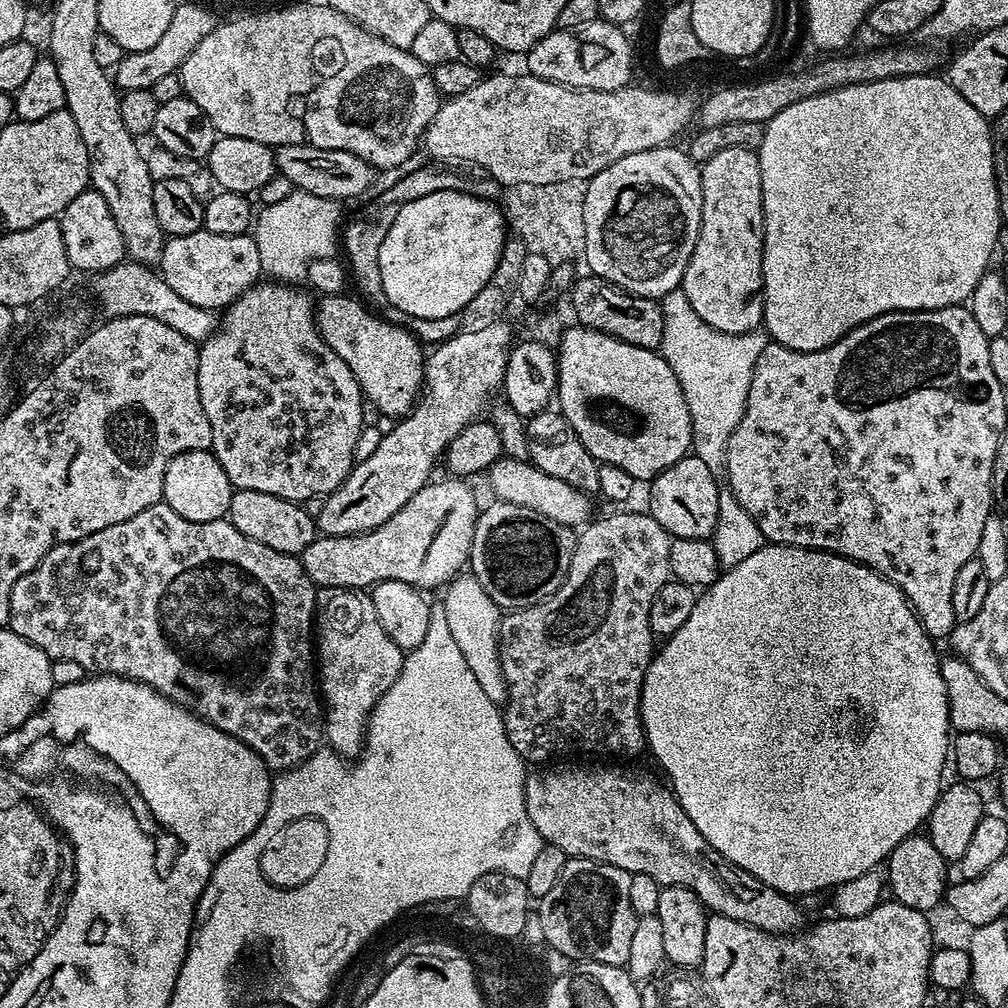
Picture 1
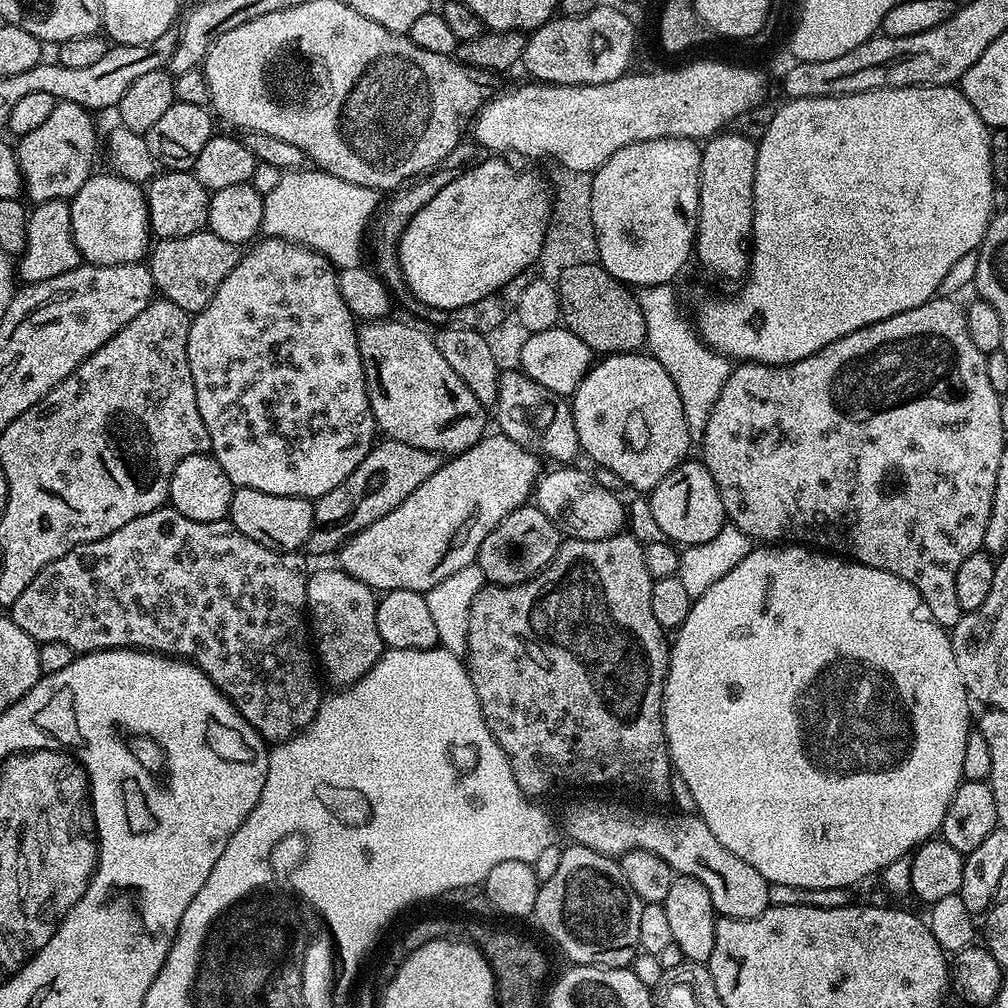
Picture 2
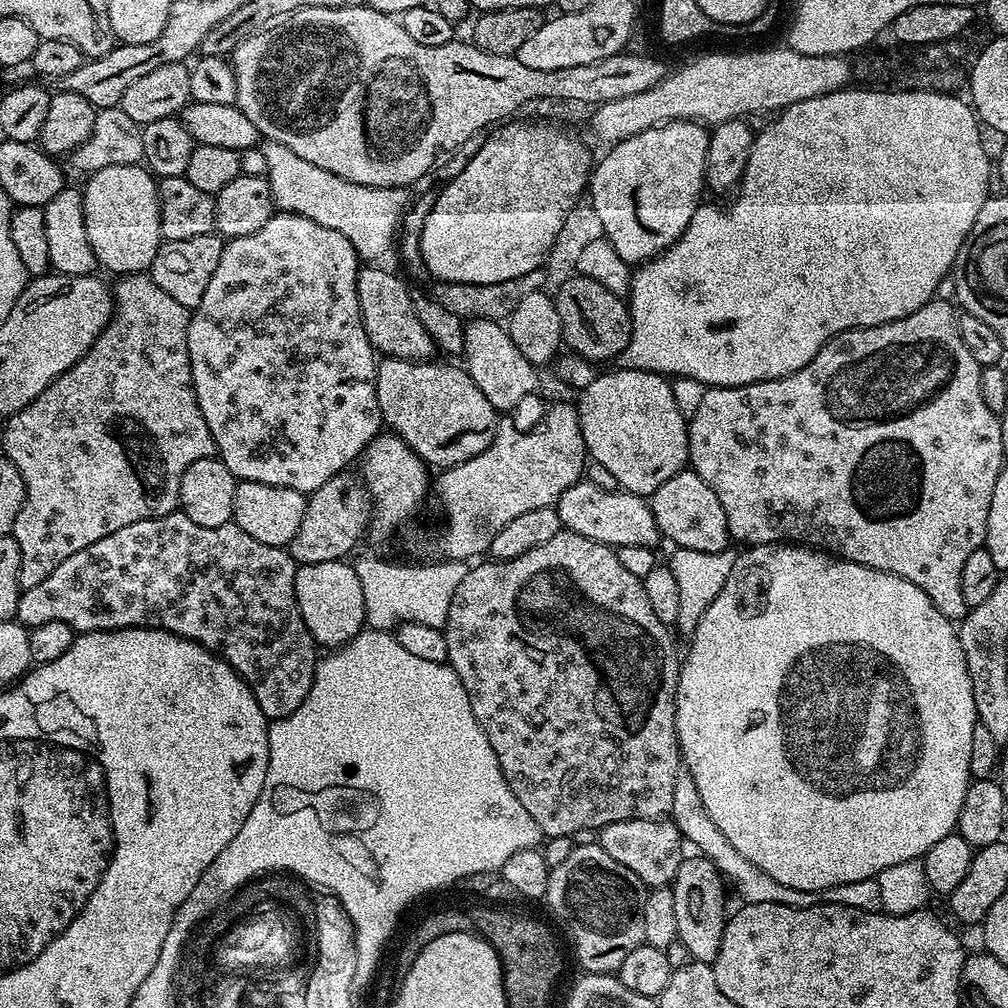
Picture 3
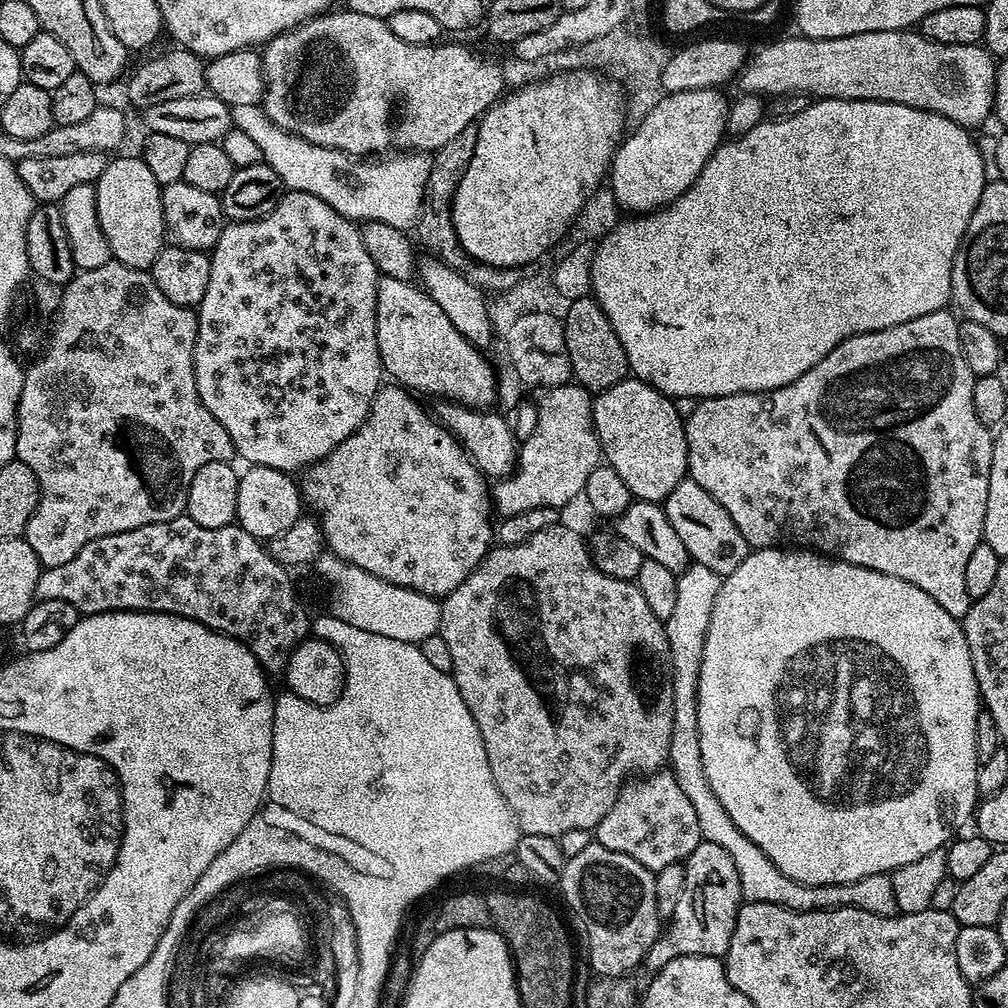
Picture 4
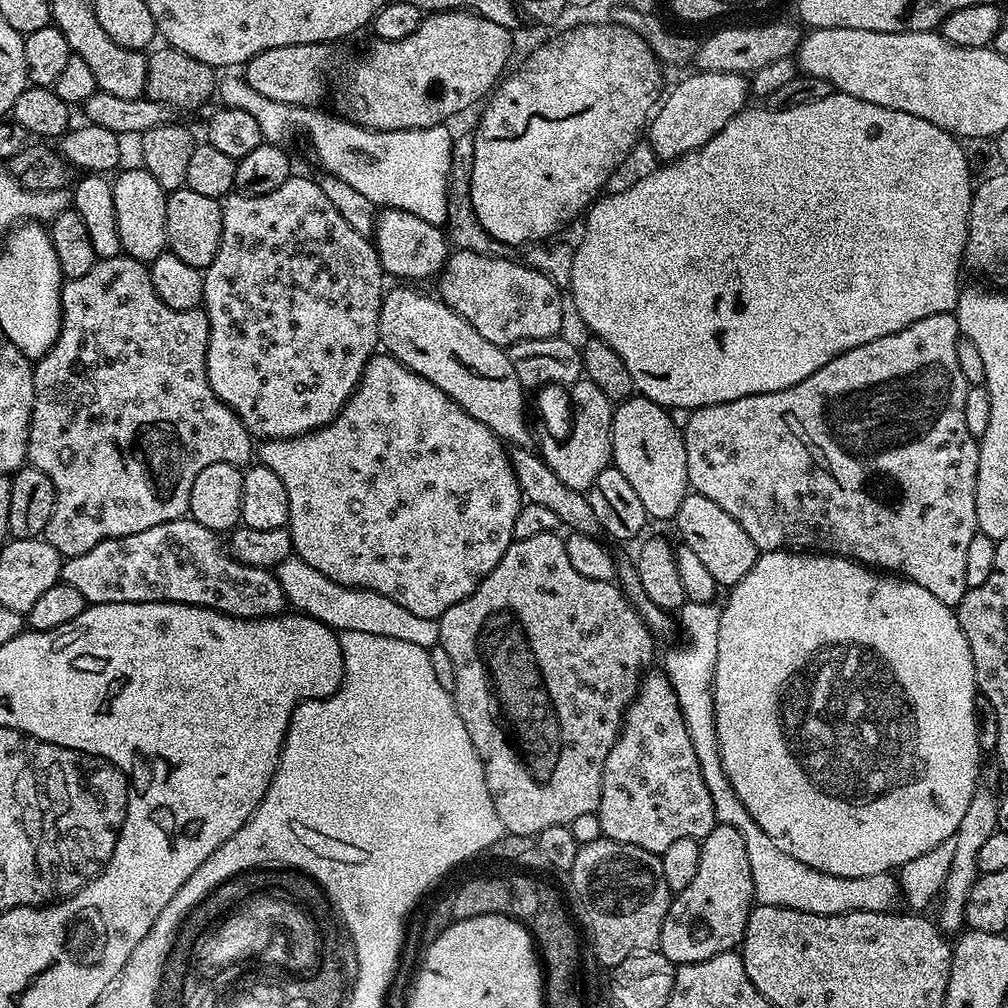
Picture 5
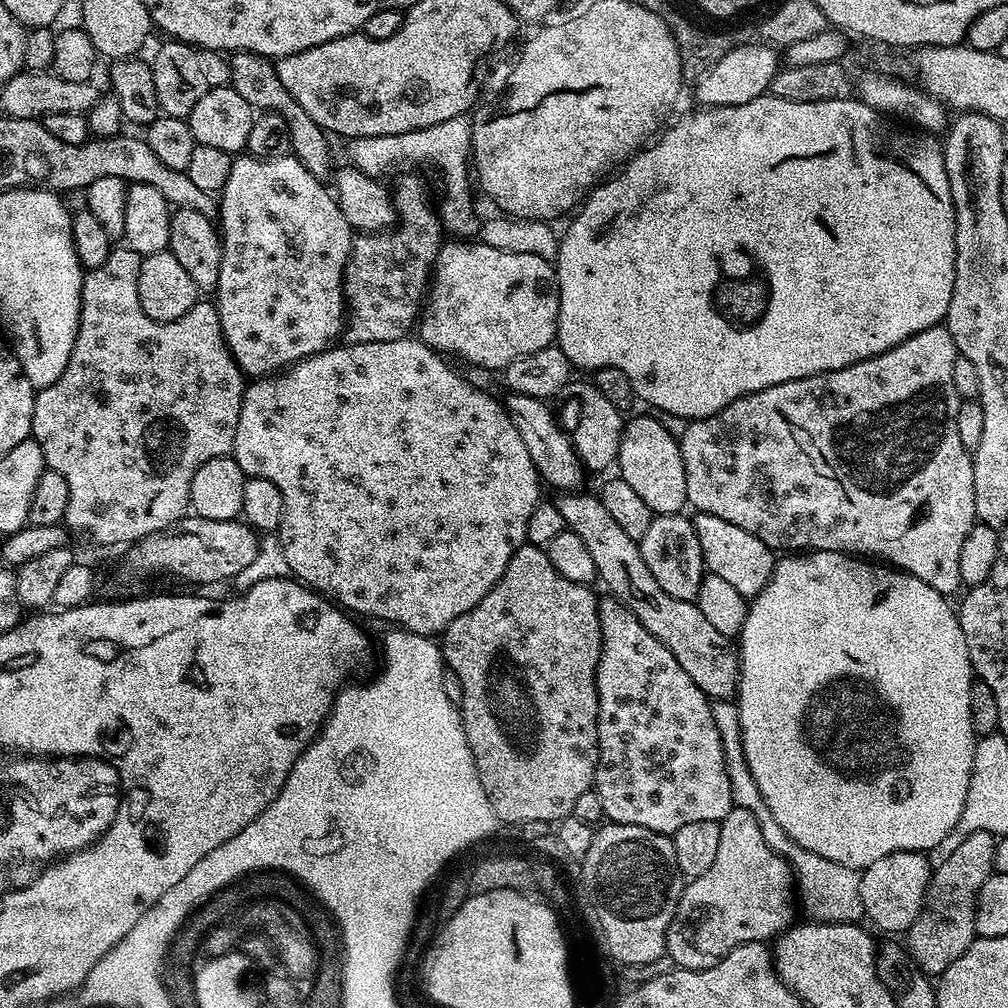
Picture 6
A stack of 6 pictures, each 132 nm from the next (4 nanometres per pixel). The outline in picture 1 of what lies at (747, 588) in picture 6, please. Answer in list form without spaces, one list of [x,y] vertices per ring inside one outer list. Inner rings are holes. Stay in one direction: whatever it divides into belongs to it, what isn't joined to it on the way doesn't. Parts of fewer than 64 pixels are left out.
[[[695,454],[683,456],[651,481],[647,511],[673,538],[709,539],[718,522],[718,498],[722,491],[716,480],[717,473],[712,472],[702,458]]]

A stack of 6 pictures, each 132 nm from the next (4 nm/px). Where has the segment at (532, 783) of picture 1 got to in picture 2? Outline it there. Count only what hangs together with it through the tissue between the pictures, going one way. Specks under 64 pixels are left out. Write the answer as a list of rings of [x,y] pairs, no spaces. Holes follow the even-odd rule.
[[[592,800],[589,804],[580,804],[568,812],[568,832],[575,843],[586,846],[603,856],[619,858],[630,850],[646,850],[650,854],[658,854],[662,862],[671,866],[673,873],[690,878],[698,878],[706,890],[710,890],[710,902],[720,916],[730,918],[754,918],[770,907],[768,902],[769,883],[750,866],[750,862],[742,862],[738,854],[726,850],[718,838],[714,838],[714,830],[706,826],[706,822],[696,814],[675,814],[676,816],[663,816],[660,812],[639,812],[628,804],[603,804],[600,800]]]

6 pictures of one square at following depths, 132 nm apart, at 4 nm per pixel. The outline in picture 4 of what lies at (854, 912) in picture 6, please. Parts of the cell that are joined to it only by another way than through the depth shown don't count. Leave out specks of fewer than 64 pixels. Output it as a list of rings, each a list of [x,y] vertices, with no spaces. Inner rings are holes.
[[[695,562],[689,563],[688,569],[676,577],[678,594],[674,610],[670,618],[664,621],[666,638],[670,642],[674,678],[674,730],[670,734],[668,764],[678,786],[682,786],[686,798],[690,798],[694,805],[701,837],[714,842],[714,846],[722,846],[722,850],[726,850],[726,854],[734,858],[740,895],[747,903],[770,902],[774,906],[799,912],[823,912],[826,908],[861,908],[879,916],[897,915],[898,901],[894,896],[889,873],[879,872],[858,878],[854,882],[826,886],[799,884],[786,878],[786,874],[782,874],[782,870],[778,870],[778,866],[774,866],[774,862],[770,862],[770,858],[766,858],[766,854],[762,854],[762,850],[758,850],[758,846],[754,846],[754,842],[750,842],[750,838],[746,838],[746,834],[742,834],[742,830],[734,826],[730,814],[726,814],[726,806],[722,806],[722,802],[718,802],[718,794],[710,790],[706,770],[702,770],[702,746],[698,746],[698,678],[702,670],[702,650],[706,646],[710,614],[714,610],[714,598],[718,598],[721,579],[720,575],[708,567]]]

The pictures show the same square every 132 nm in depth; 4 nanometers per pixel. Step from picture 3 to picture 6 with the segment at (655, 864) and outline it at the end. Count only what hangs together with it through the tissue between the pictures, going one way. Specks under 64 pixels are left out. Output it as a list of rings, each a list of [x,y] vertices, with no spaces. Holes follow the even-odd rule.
[[[615,598],[607,599],[599,601],[600,609],[598,610],[600,629],[602,630],[602,646],[596,667],[599,760],[593,780],[594,791],[602,798],[605,817],[611,823],[644,826],[664,835],[672,835],[690,822],[724,820],[734,805],[728,771],[725,766],[725,754],[722,752],[721,735],[718,734],[718,728],[714,723],[709,697],[704,695],[701,688],[694,686],[690,674],[686,674],[686,670],[682,670],[682,666],[678,666],[678,658],[674,658],[674,654],[670,654],[670,650],[666,650],[666,646],[662,646],[662,642],[658,642],[658,638],[654,638],[654,634],[650,634],[650,630],[646,630],[646,626],[642,626],[642,622],[638,622],[638,618],[634,618],[634,614],[625,604],[621,604]]]

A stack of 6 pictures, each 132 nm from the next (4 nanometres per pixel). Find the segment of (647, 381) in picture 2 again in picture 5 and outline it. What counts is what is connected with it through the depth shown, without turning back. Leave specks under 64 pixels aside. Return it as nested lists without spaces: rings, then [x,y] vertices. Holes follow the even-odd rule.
[[[633,394],[628,399],[619,401],[612,409],[612,464],[629,480],[630,486],[634,486],[638,499],[642,501],[642,506],[646,506],[653,521],[671,521],[676,517],[690,489],[686,474],[684,434],[674,426],[669,409],[639,394]]]

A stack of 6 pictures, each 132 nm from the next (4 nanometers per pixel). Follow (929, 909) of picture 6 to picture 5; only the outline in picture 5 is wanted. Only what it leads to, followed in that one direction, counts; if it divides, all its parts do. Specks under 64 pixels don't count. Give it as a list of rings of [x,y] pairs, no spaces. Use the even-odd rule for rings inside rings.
[[[984,786],[977,787],[976,792],[970,798],[970,806],[966,806],[966,814],[962,822],[958,822],[958,830],[951,841],[954,858],[951,859],[949,873],[946,874],[942,895],[939,897],[940,920],[938,927],[945,934],[956,934],[965,927],[964,911],[966,910],[966,898],[974,886],[978,870],[978,850],[990,838],[990,834],[998,831],[998,806],[1000,805],[997,793],[991,792]]]

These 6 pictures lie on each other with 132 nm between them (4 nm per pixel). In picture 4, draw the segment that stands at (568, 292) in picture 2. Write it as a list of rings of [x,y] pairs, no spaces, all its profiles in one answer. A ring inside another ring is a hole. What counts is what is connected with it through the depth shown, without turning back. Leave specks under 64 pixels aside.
[[[589,294],[572,301],[569,312],[563,318],[566,350],[570,354],[570,366],[575,383],[595,394],[618,382],[629,379],[630,369],[621,333],[612,325],[604,308]]]

